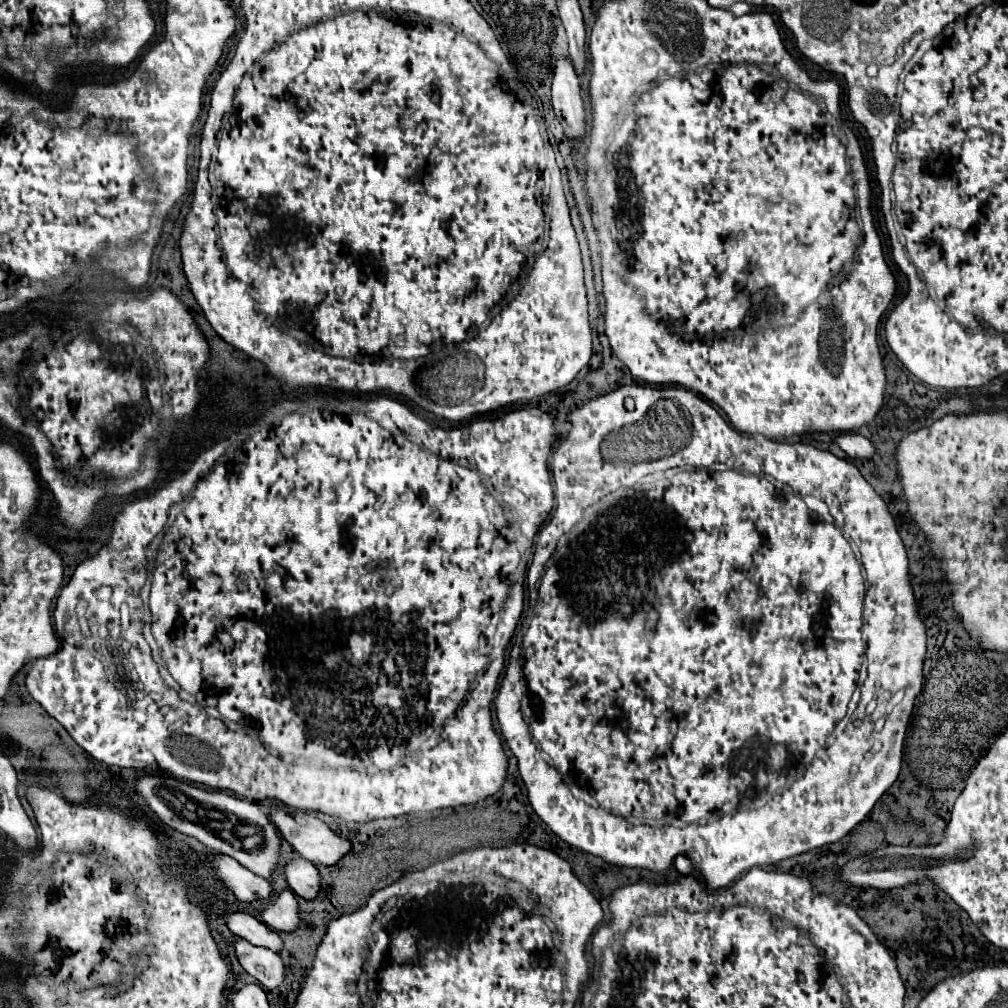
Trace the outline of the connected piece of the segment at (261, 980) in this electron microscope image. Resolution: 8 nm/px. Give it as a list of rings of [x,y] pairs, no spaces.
[[[237,939],[235,951],[237,951],[237,959],[239,959],[241,967],[253,979],[257,979],[257,983],[265,991],[273,991],[275,987],[279,987],[283,983],[285,963],[281,961],[281,957],[277,953],[263,949],[263,947],[255,947],[245,939]]]

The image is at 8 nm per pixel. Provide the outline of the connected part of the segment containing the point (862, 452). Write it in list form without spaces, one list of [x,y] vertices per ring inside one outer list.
[[[843,433],[843,435],[837,435],[833,441],[853,459],[867,459],[875,453],[873,443],[859,433]]]

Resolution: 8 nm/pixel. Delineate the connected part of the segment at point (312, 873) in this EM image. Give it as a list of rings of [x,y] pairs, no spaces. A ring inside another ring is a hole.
[[[307,859],[291,861],[285,867],[285,875],[287,875],[287,883],[293,889],[293,893],[307,899],[307,901],[313,901],[313,897],[317,897],[317,893],[321,891],[319,871]]]

